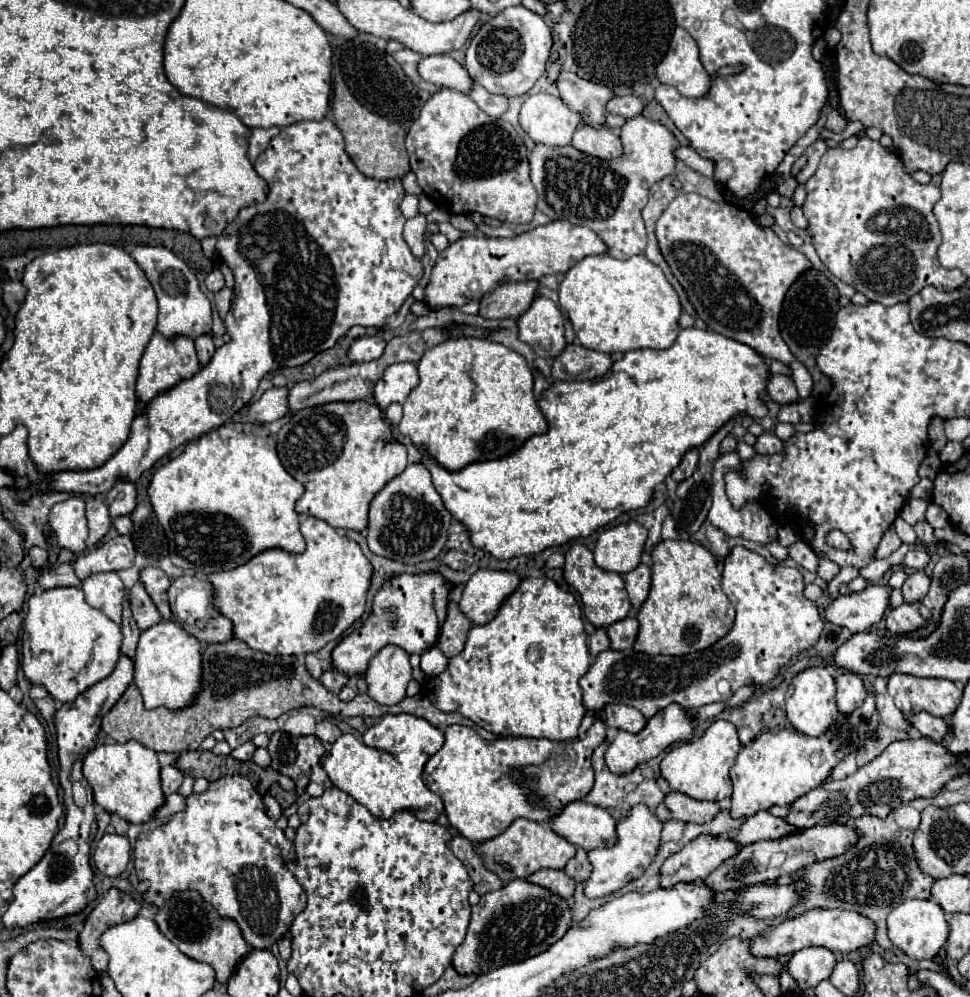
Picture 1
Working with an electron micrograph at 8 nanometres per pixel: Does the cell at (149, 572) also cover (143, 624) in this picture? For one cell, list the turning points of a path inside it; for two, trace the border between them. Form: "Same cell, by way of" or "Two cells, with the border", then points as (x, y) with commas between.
Two cells, with the border (139, 582), (144, 586), (146, 593), (152, 598), (154, 605), (162, 614), (163, 620)

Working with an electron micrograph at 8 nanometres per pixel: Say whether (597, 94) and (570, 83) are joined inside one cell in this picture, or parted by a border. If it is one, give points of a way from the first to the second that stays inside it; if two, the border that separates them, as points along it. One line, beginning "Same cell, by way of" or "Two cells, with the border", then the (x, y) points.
Same cell, by way of (580, 93)

